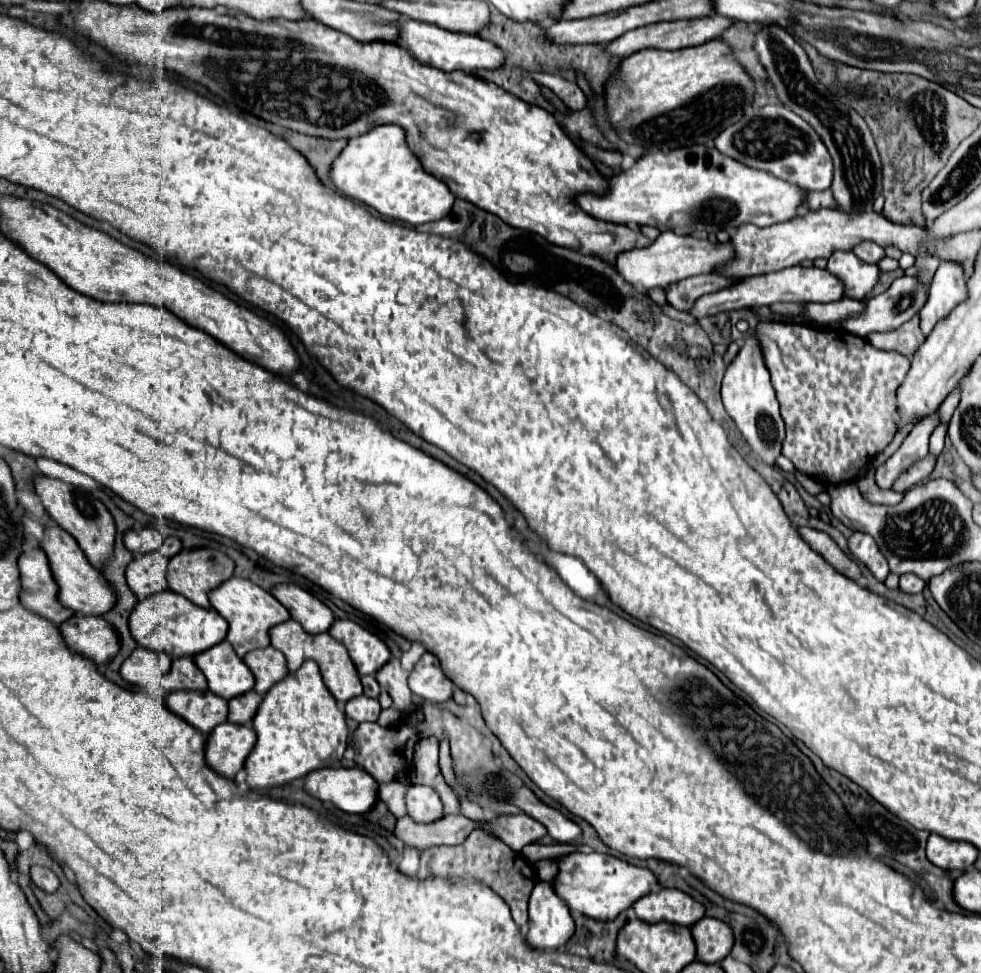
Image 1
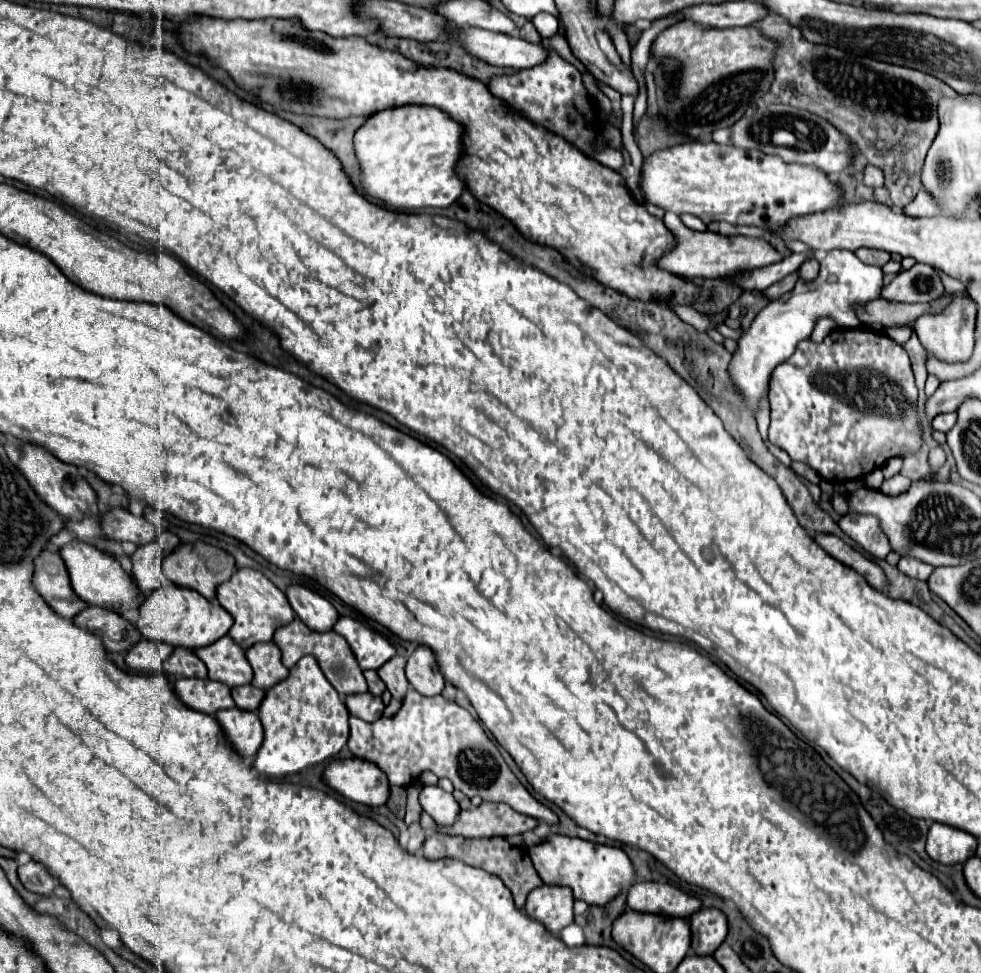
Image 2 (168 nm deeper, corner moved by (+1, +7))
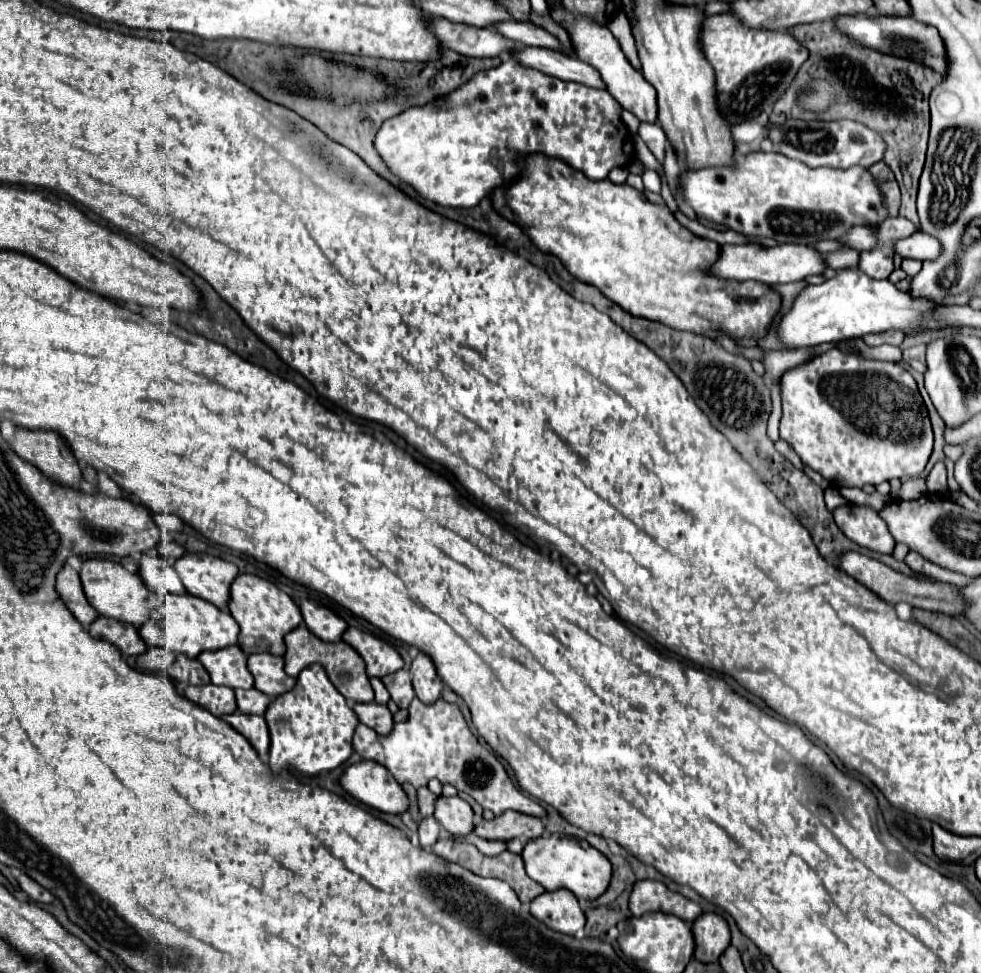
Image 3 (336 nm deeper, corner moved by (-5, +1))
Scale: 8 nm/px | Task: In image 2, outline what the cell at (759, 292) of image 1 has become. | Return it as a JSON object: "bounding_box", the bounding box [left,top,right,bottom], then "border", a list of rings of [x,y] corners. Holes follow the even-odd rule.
{"bounding_box":[798,258,820,280],"border":[[[816,258],[804,262],[804,264],[800,266],[800,270],[798,270],[798,272],[800,272],[800,278],[804,278],[804,280],[812,280],[812,278],[816,278],[816,276],[818,276],[818,268],[820,268],[820,264],[818,264]]]}

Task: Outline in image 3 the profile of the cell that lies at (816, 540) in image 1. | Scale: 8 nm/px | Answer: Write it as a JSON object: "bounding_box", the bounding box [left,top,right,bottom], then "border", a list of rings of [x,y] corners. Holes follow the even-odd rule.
{"bounding_box":[838,552,964,614],"border":[[[846,552],[840,556],[838,566],[850,574],[852,578],[856,578],[860,584],[864,584],[866,588],[870,588],[872,592],[876,592],[882,600],[890,602],[890,604],[898,604],[898,602],[906,602],[910,606],[916,608],[924,608],[924,610],[932,610],[932,612],[944,612],[944,614],[962,614],[964,610],[964,602],[960,598],[960,592],[954,584],[938,584],[934,580],[920,580],[920,578],[910,578],[904,576],[900,572],[894,572],[892,568],[888,568],[886,564],[868,558],[864,554],[858,552]]]}

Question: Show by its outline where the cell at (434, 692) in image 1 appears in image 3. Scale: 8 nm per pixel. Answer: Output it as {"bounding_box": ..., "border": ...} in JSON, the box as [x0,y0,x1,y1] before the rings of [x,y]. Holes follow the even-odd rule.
{"bounding_box":[410,652,444,704],"border":[[[420,652],[412,662],[410,674],[412,674],[414,692],[424,704],[434,704],[442,696],[444,682],[436,674],[436,668],[434,668],[434,662],[430,660],[430,656]]]}

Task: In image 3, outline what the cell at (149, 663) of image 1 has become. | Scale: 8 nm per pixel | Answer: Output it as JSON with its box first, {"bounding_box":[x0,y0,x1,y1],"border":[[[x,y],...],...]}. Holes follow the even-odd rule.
{"bounding_box":[136,646,176,672],"border":[[[150,646],[144,654],[140,654],[136,658],[136,666],[146,670],[146,672],[162,672],[166,670],[172,662],[176,660],[176,654],[166,650],[166,648],[158,648],[158,646]]]}

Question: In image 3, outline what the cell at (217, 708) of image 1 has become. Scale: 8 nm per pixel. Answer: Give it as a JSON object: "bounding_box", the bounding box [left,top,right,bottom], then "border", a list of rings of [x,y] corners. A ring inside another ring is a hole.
{"bounding_box":[184,684,238,718],"border":[[[214,684],[186,686],[184,688],[184,696],[190,702],[206,708],[208,712],[212,712],[218,718],[224,716],[224,714],[232,714],[234,710],[238,710],[234,690],[230,690],[226,686],[214,686]]]}

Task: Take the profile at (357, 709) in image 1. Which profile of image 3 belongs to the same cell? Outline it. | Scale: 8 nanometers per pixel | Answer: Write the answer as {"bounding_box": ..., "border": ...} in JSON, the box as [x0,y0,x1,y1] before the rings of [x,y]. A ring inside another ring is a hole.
{"bounding_box":[352,702,394,734],"border":[[[376,702],[352,704],[352,710],[356,712],[356,716],[362,724],[370,726],[378,734],[388,734],[392,724],[394,724],[392,722],[392,712],[388,710],[388,706],[382,706],[382,704],[376,704]]]}

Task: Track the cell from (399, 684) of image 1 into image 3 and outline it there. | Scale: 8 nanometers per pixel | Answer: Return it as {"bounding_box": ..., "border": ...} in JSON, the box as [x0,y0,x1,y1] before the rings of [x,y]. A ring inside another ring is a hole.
{"bounding_box":[382,668,414,708],"border":[[[402,668],[402,670],[398,670],[398,672],[390,674],[390,676],[384,676],[382,682],[388,688],[392,700],[398,704],[398,708],[408,708],[408,704],[414,698],[414,690],[412,690],[412,682],[410,682],[410,672],[406,668]]]}

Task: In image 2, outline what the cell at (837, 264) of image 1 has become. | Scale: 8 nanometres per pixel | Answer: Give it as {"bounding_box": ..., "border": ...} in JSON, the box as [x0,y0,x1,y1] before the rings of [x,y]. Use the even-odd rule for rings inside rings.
{"bounding_box":[730,250,882,412],"border":[[[832,250],[820,260],[820,272],[812,282],[796,282],[796,286],[782,294],[778,300],[772,300],[760,314],[754,318],[752,326],[738,340],[738,350],[730,362],[730,374],[736,386],[746,396],[748,408],[756,412],[760,396],[768,388],[770,372],[794,354],[798,342],[810,338],[816,322],[820,318],[830,318],[842,328],[858,328],[860,320],[854,314],[854,306],[868,304],[882,298],[882,270],[878,266],[868,266],[856,258],[850,250]]]}

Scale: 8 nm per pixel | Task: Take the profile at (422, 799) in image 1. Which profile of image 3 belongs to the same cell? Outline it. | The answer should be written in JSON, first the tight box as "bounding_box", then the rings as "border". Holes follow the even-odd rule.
{"bounding_box":[434,796,474,836],"border":[[[440,796],[436,800],[434,818],[446,832],[450,832],[454,836],[470,834],[474,828],[474,812],[472,812],[470,804],[458,796],[450,796],[450,798]]]}

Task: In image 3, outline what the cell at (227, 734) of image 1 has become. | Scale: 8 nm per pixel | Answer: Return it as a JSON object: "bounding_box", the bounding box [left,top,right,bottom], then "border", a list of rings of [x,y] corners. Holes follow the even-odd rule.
{"bounding_box":[222,710,270,762],"border":[[[236,710],[228,716],[222,716],[224,722],[228,722],[234,730],[238,730],[258,752],[258,756],[268,762],[268,748],[270,748],[270,734],[264,716],[242,714]]]}

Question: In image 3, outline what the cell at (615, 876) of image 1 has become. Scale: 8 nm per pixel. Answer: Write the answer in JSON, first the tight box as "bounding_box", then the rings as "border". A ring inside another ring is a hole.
{"bounding_box":[522,834,612,900],"border":[[[550,834],[550,836],[540,836],[536,840],[530,840],[524,846],[522,852],[526,872],[532,880],[542,884],[548,892],[554,892],[558,888],[568,888],[574,892],[578,900],[596,900],[606,892],[612,880],[612,864],[610,860],[592,848],[590,844],[582,844],[580,840],[572,836],[562,836],[562,834]]]}

